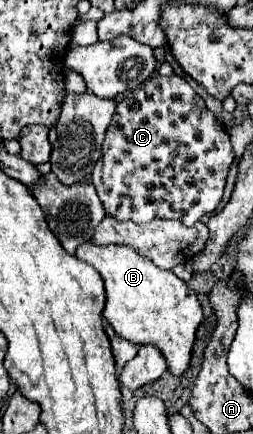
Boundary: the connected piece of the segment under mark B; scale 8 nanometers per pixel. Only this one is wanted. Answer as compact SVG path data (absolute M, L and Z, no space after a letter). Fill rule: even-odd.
M86 241L76 249L76 257L90 263L102 275L106 289L104 319L114 331L138 345L158 347L166 357L168 369L174 375L182 375L190 365L194 333L202 323L202 307L196 299L196 291L190 291L172 271L156 267L132 247L102 247Z

